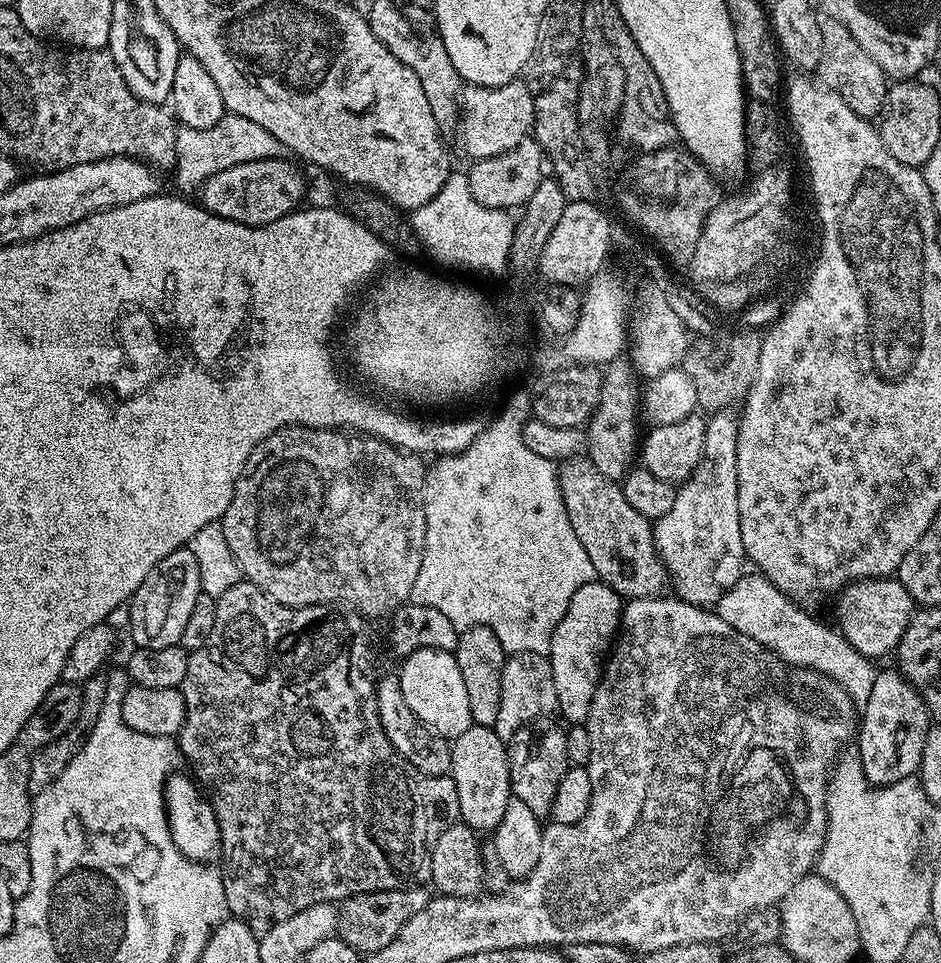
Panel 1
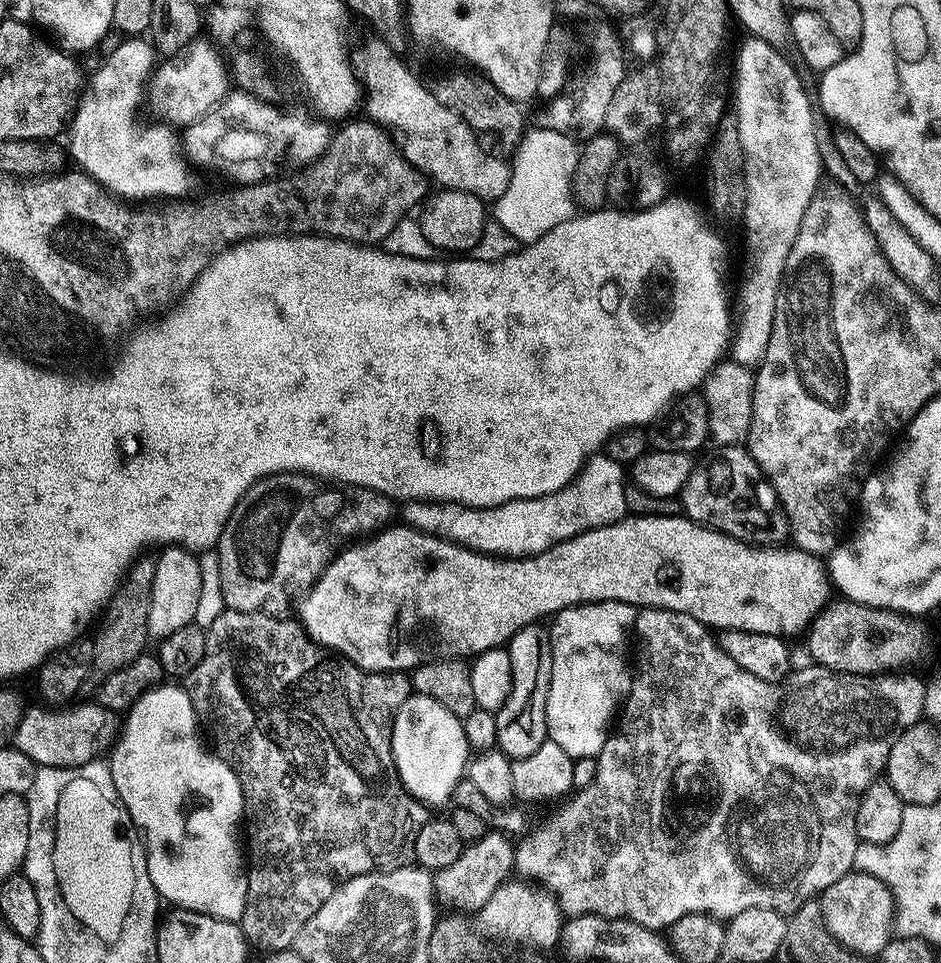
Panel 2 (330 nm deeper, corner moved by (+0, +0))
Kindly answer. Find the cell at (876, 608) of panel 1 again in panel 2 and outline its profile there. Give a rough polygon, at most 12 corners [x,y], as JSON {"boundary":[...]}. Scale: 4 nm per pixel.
{"boundary":[[629,514],[501,558],[407,526],[299,619],[364,672],[475,658],[576,604],[791,638],[819,555]]}

